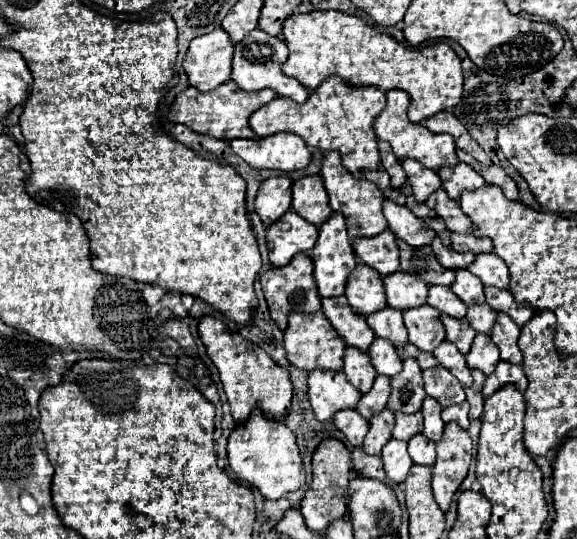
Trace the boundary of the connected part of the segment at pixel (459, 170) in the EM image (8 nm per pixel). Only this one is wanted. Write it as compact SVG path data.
M458 162L456 166L440 168L438 174L442 178L442 188L448 192L452 200L458 200L464 190L478 190L486 184L484 178L464 162Z

